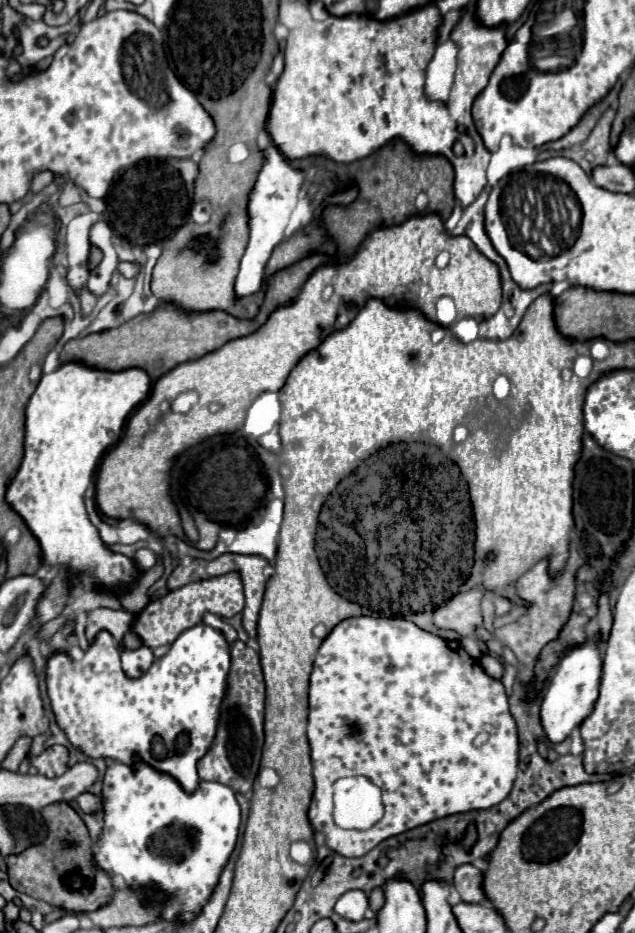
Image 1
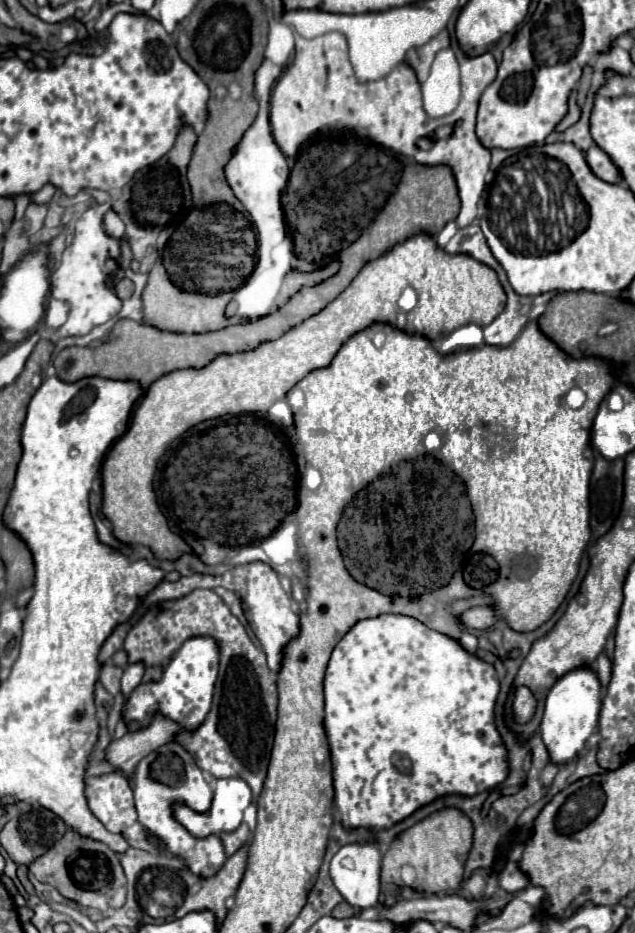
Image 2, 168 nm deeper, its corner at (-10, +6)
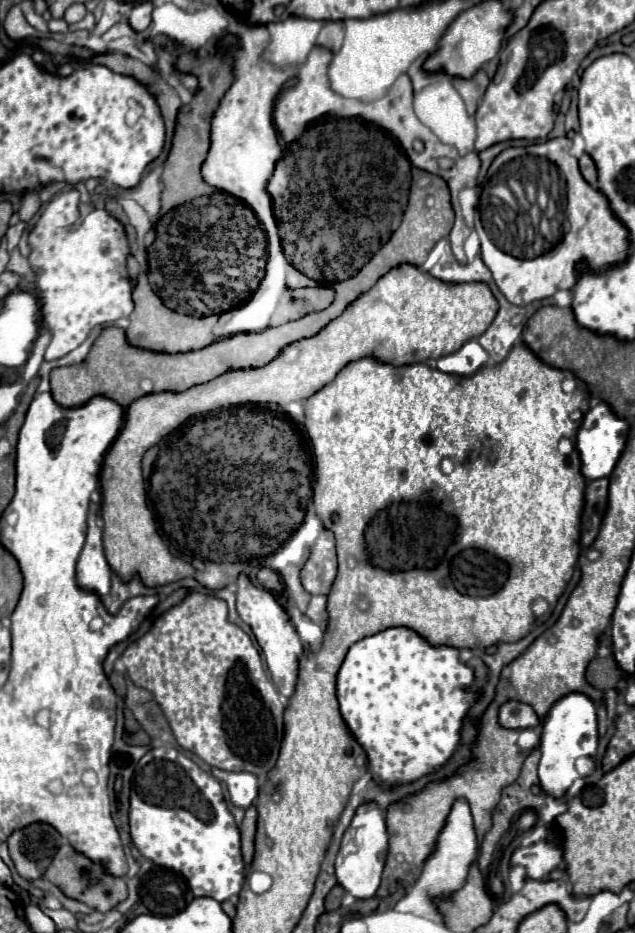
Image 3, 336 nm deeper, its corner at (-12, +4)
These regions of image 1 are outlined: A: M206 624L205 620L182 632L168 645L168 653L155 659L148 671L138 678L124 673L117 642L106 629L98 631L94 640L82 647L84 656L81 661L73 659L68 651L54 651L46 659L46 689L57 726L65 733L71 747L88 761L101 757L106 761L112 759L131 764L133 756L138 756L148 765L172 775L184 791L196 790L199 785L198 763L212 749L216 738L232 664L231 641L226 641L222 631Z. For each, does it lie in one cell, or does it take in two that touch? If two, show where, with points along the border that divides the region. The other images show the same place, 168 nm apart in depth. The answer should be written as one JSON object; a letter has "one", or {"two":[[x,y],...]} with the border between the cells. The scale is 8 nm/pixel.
{"A":"one"}

